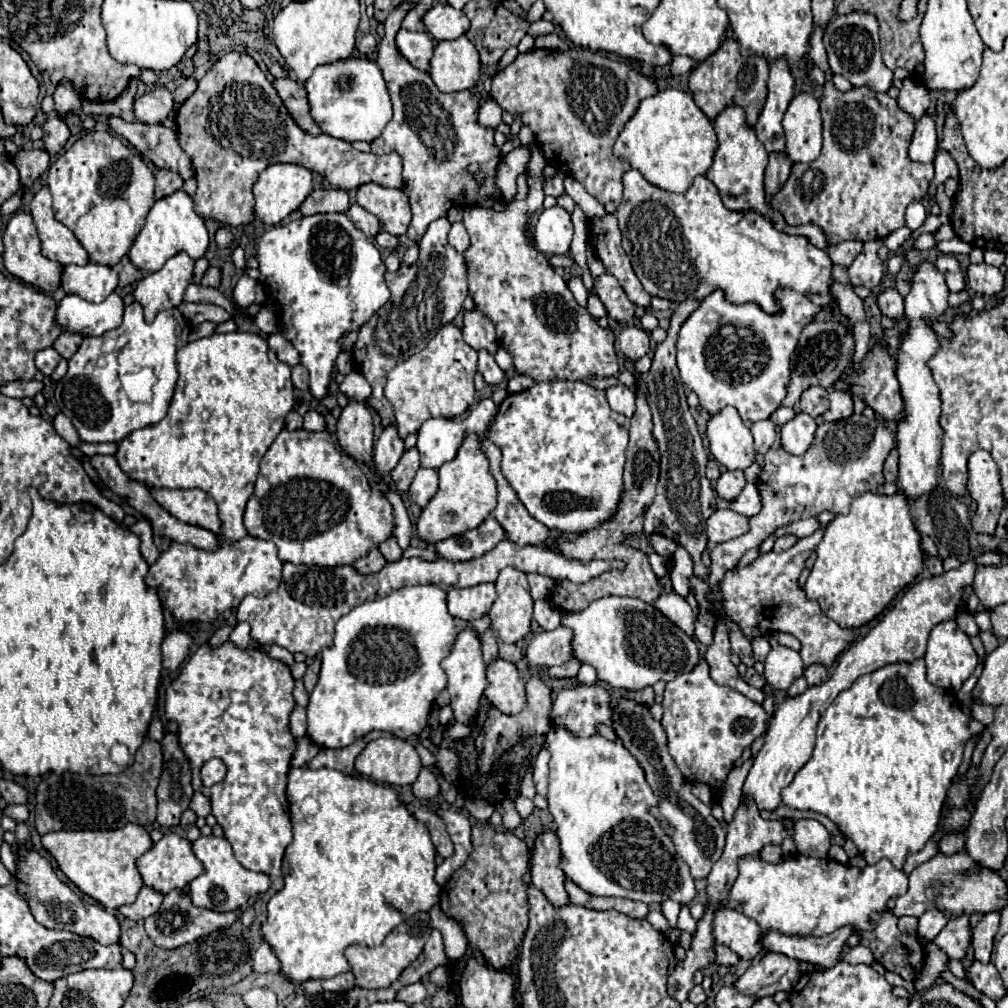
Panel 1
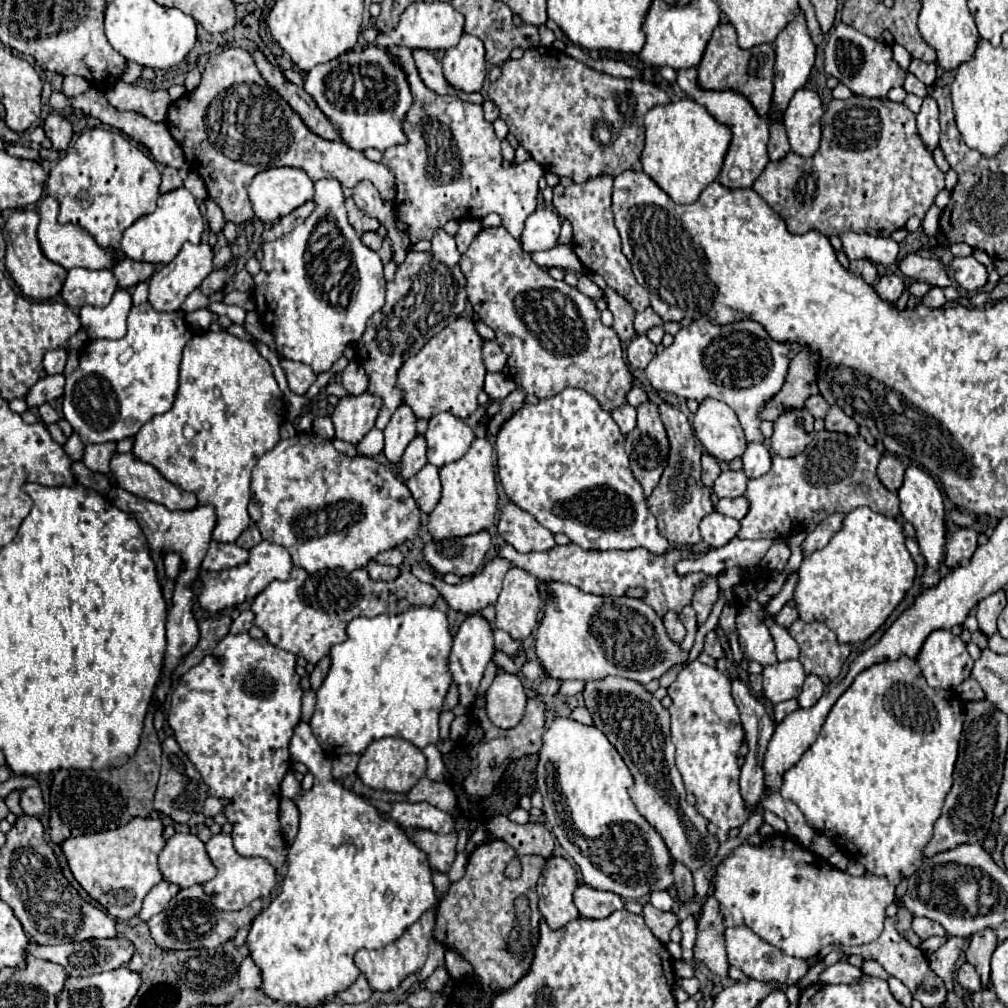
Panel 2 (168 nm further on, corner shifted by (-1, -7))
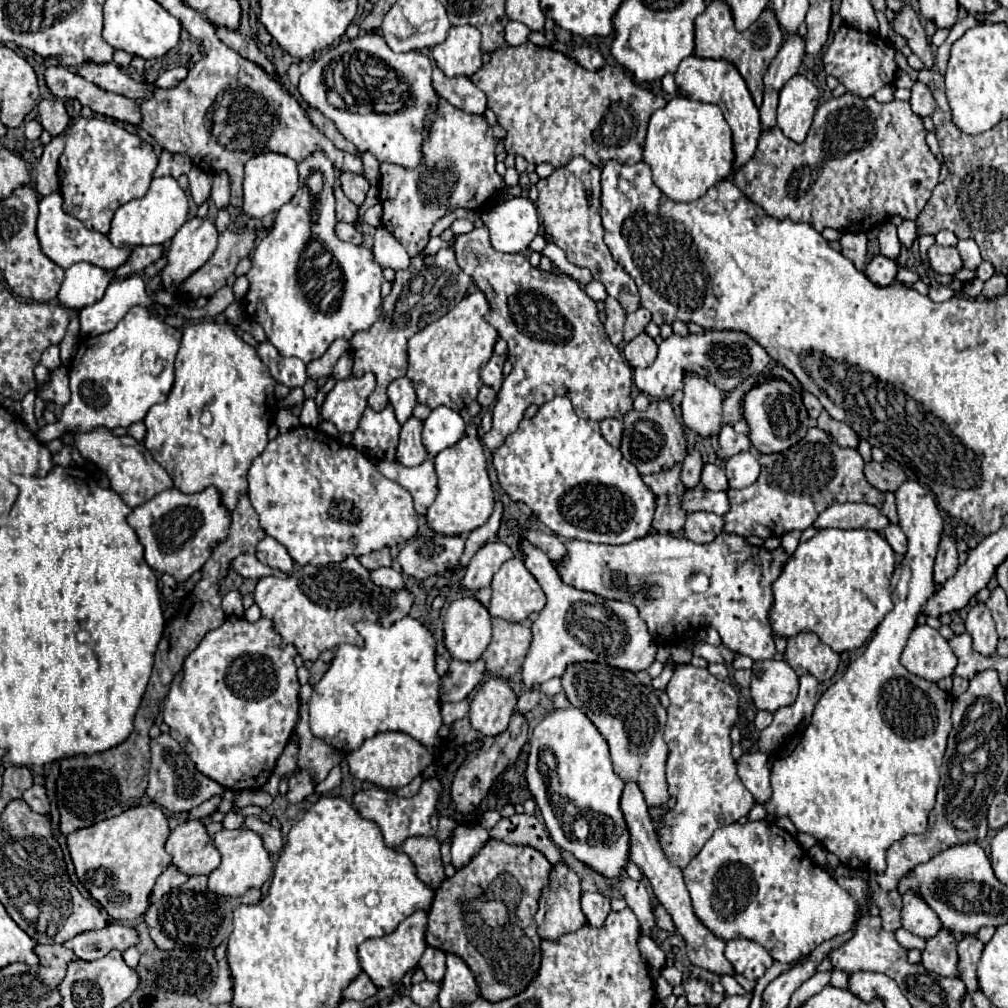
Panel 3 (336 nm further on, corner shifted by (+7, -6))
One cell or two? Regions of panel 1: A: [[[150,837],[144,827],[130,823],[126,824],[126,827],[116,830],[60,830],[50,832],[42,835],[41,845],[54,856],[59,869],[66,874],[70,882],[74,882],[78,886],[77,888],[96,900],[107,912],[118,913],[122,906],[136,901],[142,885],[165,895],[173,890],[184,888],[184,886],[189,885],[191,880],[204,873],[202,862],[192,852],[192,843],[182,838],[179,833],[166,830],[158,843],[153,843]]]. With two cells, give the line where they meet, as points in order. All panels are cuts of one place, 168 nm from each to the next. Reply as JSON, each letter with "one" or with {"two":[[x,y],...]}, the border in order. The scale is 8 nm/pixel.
{"A":{"two":[[153,843],[135,861],[135,868],[143,884]]}}

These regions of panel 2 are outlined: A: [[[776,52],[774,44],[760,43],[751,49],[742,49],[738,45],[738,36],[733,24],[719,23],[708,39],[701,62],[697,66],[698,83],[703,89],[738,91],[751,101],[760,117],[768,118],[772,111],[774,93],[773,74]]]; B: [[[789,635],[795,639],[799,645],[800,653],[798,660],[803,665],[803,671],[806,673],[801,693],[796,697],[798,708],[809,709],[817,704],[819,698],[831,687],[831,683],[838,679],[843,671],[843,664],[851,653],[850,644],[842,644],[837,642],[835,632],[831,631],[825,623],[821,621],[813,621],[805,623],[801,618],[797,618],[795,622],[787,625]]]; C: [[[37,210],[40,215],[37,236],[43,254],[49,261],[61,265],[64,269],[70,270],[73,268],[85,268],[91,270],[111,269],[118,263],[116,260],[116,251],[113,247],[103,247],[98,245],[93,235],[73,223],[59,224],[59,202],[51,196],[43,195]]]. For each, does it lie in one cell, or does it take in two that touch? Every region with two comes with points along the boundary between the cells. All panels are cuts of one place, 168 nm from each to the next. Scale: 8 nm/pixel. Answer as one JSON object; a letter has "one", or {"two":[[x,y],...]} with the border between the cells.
{"A":"one","B":{"two":[[806,675],[816,674],[826,687]]},"C":"one"}

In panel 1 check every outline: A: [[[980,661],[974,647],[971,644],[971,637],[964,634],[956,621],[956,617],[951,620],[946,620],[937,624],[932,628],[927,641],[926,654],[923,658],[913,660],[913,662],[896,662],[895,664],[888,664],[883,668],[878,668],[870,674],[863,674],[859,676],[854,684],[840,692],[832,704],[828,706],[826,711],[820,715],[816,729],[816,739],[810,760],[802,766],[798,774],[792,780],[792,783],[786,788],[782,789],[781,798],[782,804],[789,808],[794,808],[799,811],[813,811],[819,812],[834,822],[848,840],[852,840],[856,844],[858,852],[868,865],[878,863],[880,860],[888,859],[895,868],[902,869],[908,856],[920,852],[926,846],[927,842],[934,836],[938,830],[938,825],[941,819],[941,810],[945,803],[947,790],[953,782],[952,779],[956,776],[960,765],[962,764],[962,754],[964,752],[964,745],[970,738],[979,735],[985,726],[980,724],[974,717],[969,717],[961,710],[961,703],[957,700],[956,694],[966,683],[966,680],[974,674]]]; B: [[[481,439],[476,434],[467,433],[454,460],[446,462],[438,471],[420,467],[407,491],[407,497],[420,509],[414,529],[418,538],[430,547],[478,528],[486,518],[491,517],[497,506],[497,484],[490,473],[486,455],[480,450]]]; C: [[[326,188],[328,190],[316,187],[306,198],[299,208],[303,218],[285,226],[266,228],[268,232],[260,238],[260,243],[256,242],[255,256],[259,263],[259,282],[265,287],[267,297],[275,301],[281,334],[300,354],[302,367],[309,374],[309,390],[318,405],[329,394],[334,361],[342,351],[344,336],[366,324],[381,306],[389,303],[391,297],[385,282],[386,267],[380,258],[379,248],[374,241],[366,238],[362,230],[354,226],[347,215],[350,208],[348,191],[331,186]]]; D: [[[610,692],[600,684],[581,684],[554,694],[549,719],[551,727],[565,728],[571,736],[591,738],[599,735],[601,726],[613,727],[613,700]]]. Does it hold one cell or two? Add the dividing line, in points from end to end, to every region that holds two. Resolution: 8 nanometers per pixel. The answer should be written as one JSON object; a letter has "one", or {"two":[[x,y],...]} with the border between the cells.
{"A":{"two":[[924,659],[926,678],[931,683],[948,689],[955,694]]},"B":{"two":[[437,471],[437,490],[420,510]]},"C":{"two":[[346,213],[318,212],[303,215]]},"D":"one"}

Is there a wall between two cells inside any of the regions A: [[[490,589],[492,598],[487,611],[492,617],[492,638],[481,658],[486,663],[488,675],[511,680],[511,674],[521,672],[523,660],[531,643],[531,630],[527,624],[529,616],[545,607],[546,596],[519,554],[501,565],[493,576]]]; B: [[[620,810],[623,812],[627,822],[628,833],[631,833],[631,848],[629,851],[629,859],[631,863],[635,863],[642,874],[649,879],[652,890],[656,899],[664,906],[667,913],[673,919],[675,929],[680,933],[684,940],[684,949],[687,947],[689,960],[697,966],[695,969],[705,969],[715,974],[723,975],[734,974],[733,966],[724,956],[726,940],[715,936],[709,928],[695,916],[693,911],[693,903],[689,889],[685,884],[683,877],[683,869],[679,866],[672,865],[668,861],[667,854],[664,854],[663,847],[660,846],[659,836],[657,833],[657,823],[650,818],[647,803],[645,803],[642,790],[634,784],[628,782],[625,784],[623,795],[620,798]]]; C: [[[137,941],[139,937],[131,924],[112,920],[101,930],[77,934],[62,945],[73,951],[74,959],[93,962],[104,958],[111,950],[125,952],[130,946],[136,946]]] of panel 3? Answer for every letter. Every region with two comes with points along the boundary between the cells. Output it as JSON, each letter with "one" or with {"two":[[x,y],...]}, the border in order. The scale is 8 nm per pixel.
{"A":{"two":[[492,618],[501,617],[512,623],[526,623]]},"B":"one","C":"one"}

